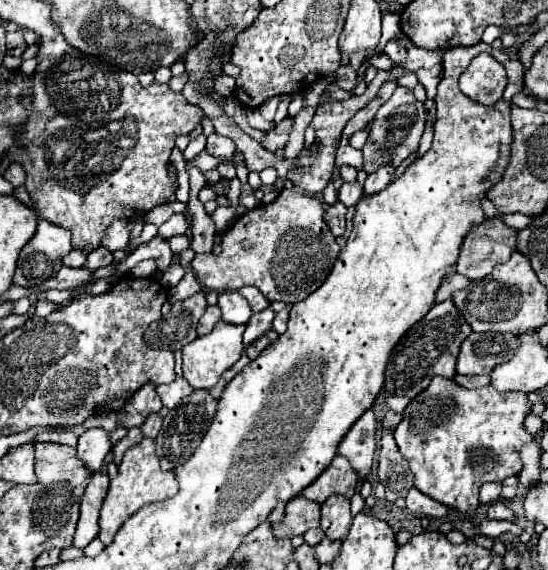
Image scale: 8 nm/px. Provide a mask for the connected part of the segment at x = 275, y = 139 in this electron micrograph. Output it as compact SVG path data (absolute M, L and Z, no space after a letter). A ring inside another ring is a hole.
M284 119L282 125L278 125L278 129L274 129L272 133L266 133L266 139L262 141L262 147L266 151L272 151L276 153L278 149L282 149L288 141L288 135L290 135L290 127L292 127L292 121L290 119ZM284 125L284 127L282 127Z

